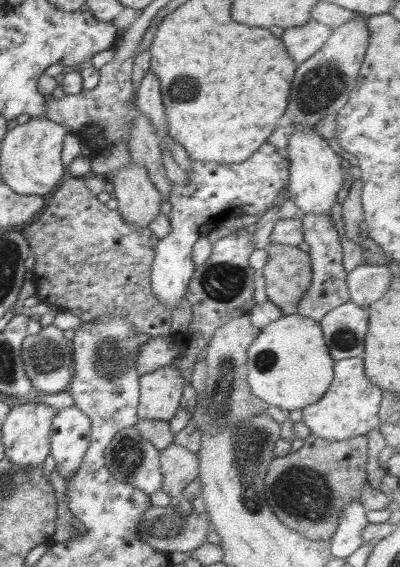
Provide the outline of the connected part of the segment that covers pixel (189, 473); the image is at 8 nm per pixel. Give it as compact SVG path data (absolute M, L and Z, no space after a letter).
M170 444L159 450L163 475L163 491L169 496L181 497L182 490L199 474L197 453L179 444Z

